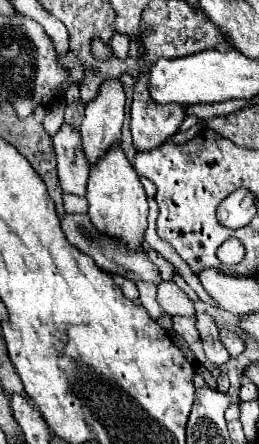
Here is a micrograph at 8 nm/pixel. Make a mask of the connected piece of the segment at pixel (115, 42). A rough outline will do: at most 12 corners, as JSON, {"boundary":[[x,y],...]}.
{"boundary":[[126,34],[112,36],[114,54],[120,60],[128,56],[130,38]]}

